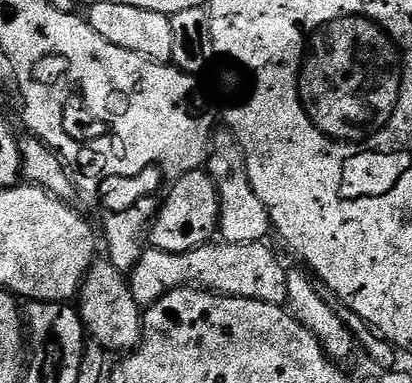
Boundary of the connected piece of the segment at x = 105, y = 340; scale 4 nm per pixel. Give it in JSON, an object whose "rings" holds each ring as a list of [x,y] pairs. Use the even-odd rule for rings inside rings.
{"rings":[[[108,259],[93,262],[92,269],[81,285],[80,301],[79,312],[85,325],[85,332],[96,344],[107,351],[113,352],[114,349],[117,353],[122,352],[121,354],[132,351],[141,344],[142,306],[135,303],[126,274],[118,271]]]}

